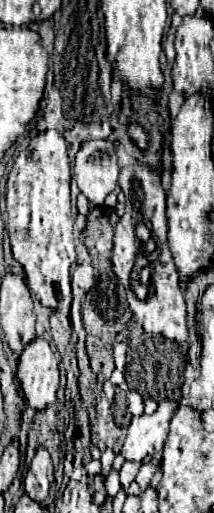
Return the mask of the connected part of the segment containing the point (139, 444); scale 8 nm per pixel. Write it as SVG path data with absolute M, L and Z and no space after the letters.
M167 398L159 402L153 414L141 414L133 418L127 430L125 446L121 450L125 460L141 462L145 456L161 452L169 434L169 422L179 406L181 404L177 398Z

